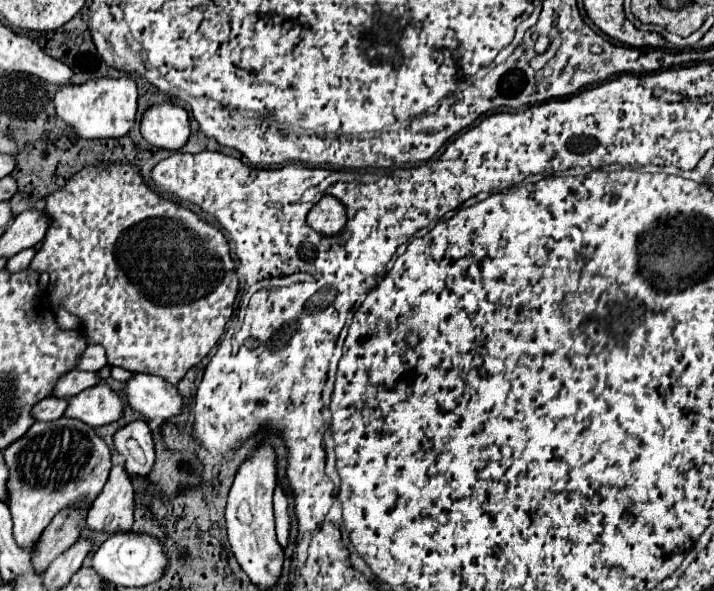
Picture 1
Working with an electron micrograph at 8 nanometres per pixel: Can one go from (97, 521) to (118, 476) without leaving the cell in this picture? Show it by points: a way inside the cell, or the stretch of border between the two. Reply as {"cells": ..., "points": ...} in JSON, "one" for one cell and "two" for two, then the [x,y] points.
{"cells":"one","points":[[106,499]]}

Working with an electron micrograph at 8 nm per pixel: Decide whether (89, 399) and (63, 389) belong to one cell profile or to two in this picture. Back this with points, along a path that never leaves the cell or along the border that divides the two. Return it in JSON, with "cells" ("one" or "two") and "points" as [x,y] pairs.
{"cells":"two","points":[[68,399],[101,383]]}

